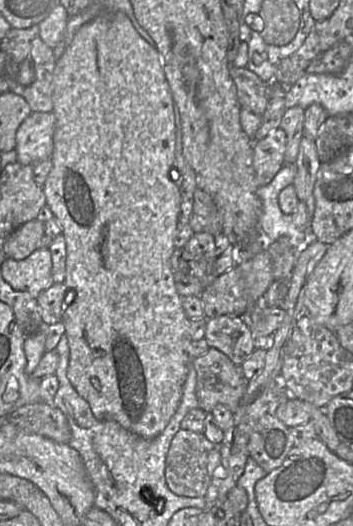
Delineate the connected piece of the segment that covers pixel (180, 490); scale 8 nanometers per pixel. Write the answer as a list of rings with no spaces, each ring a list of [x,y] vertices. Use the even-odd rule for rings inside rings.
[[[180,429],[172,439],[165,467],[165,479],[169,489],[178,496],[205,497],[211,483],[208,473],[208,461],[211,451],[216,446],[203,433]]]

